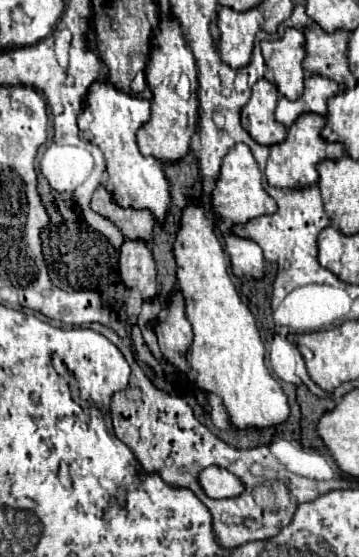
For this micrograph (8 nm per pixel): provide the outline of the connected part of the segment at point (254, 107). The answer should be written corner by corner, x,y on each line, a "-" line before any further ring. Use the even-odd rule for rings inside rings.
262,78
252,86
252,98
242,108
244,130
262,146
274,146
286,140
286,128
274,120
276,102
276,86

